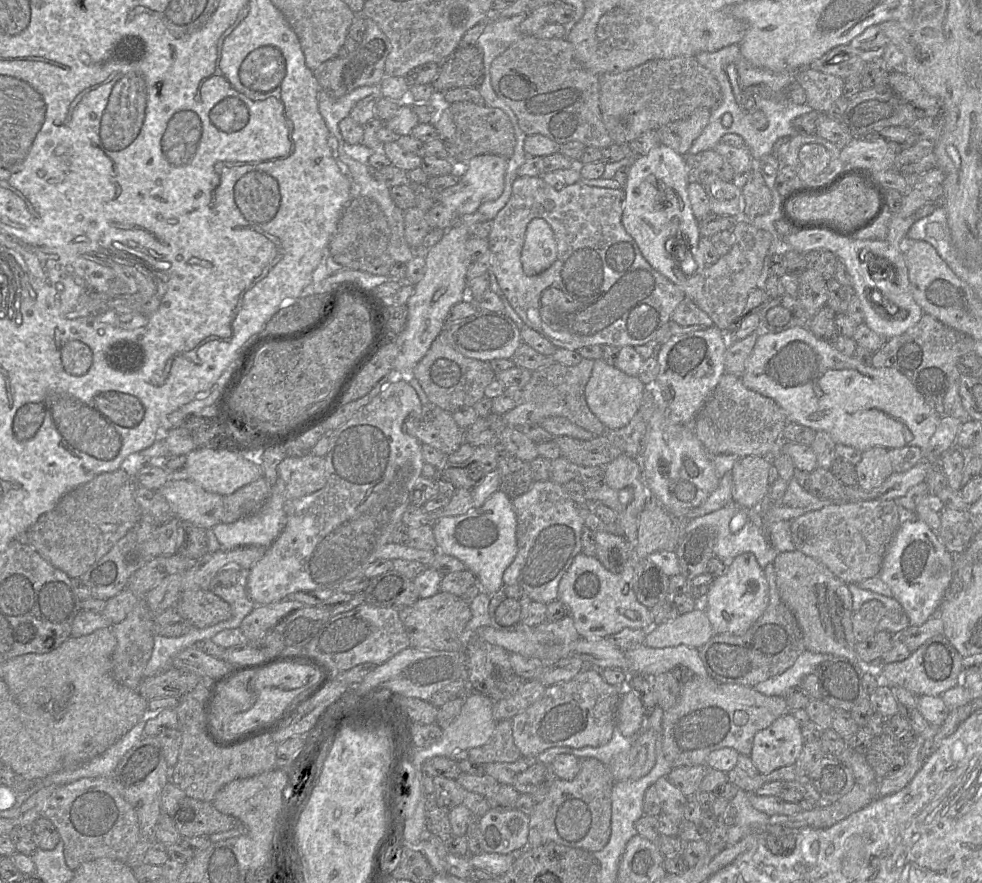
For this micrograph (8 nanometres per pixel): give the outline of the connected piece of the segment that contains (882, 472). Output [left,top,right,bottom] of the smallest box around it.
[855,446,894,491]

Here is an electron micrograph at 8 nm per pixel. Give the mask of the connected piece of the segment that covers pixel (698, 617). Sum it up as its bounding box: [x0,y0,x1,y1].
[644,609,715,648]

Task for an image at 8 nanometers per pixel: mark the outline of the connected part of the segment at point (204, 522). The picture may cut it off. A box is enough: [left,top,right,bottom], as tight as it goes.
[157,479,223,529]

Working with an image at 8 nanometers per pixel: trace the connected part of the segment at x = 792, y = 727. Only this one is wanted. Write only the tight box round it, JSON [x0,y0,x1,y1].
[750,713,804,774]

